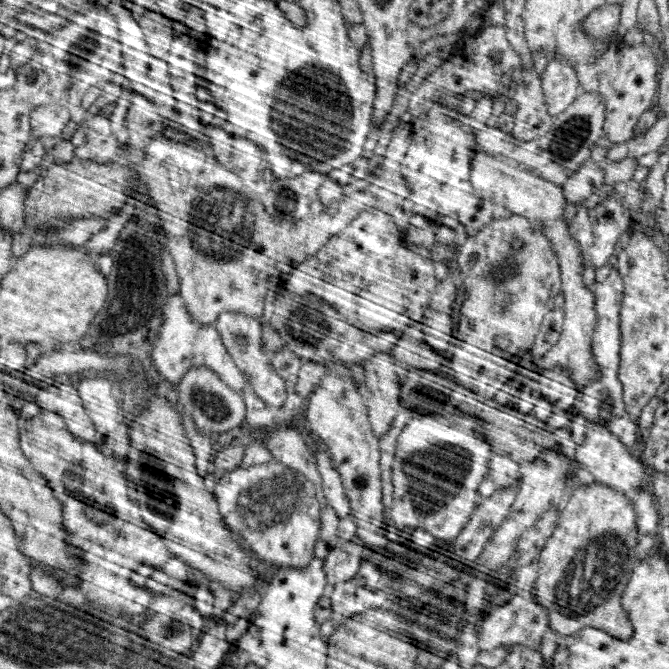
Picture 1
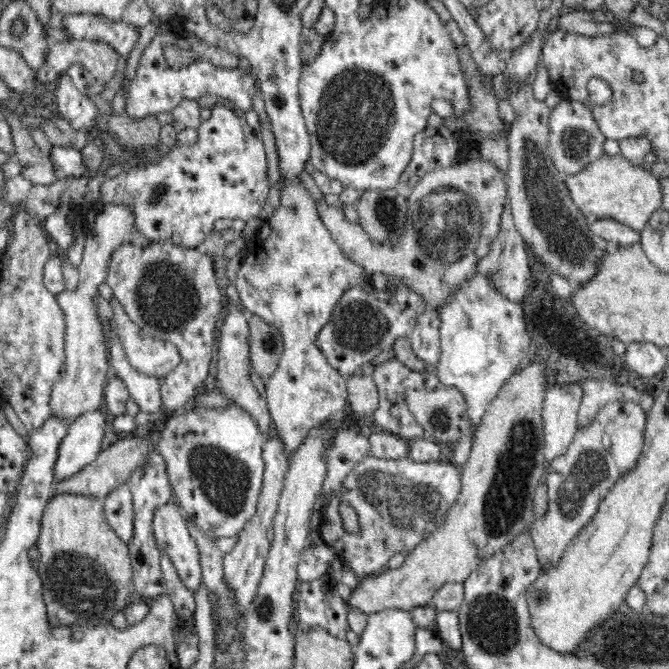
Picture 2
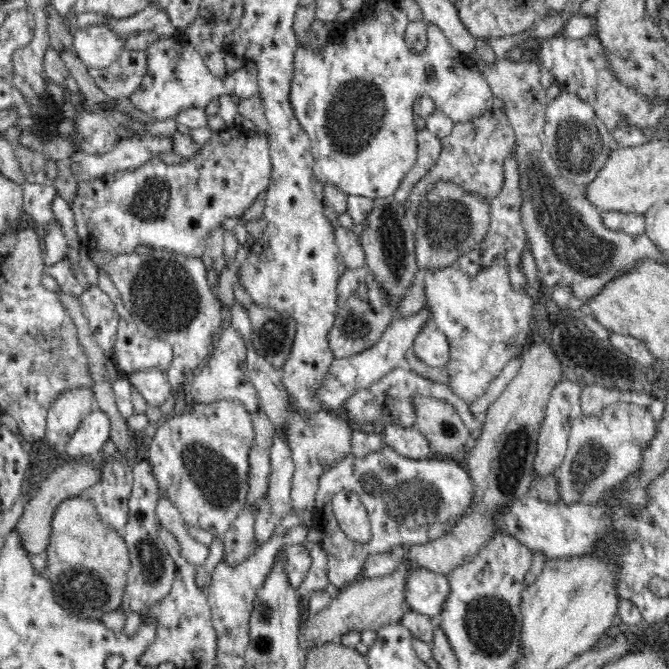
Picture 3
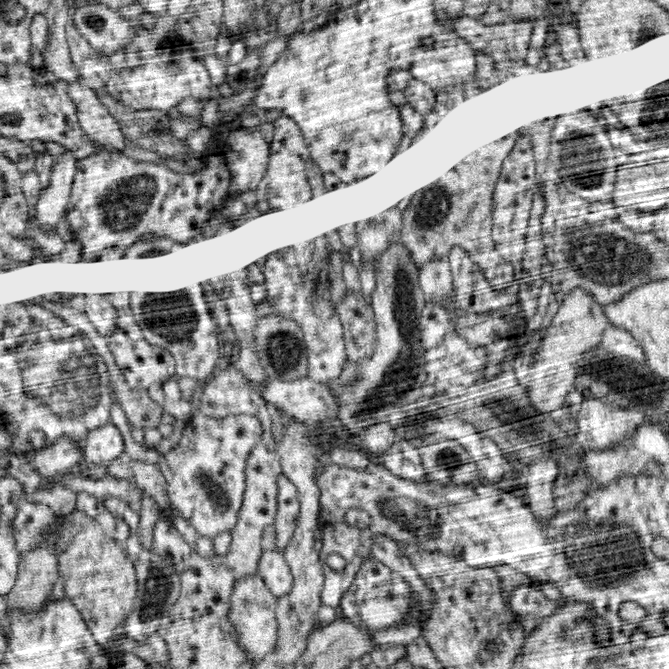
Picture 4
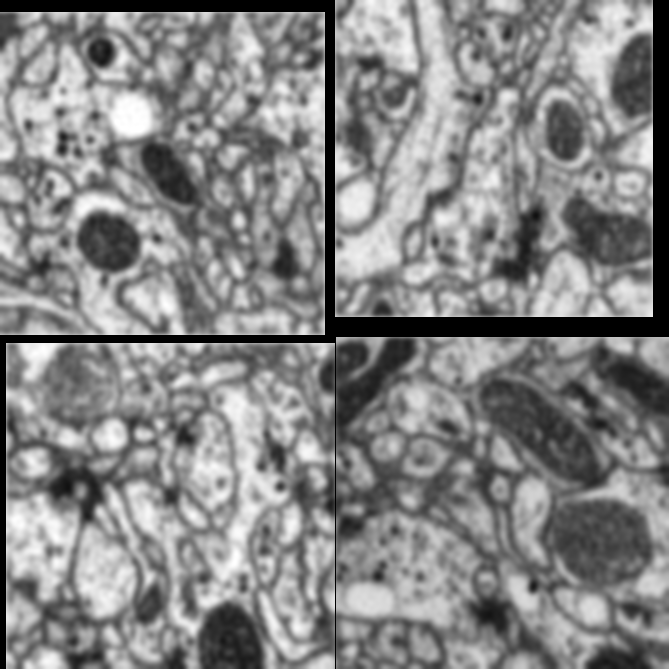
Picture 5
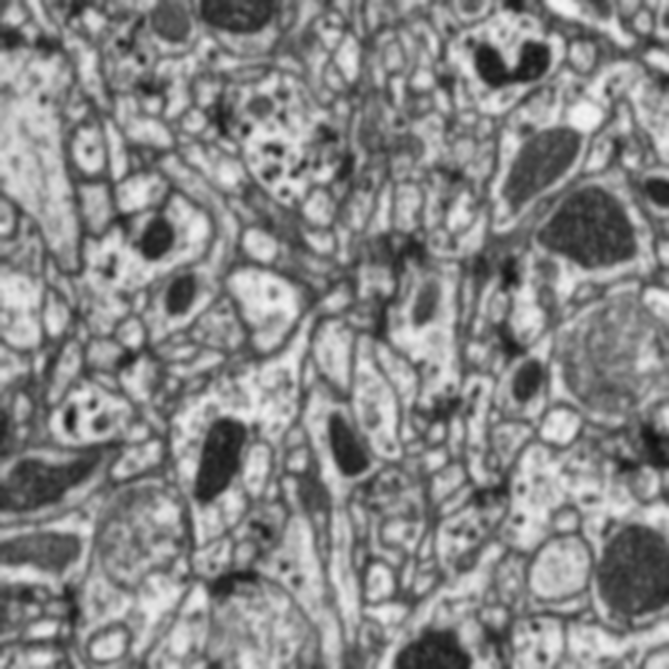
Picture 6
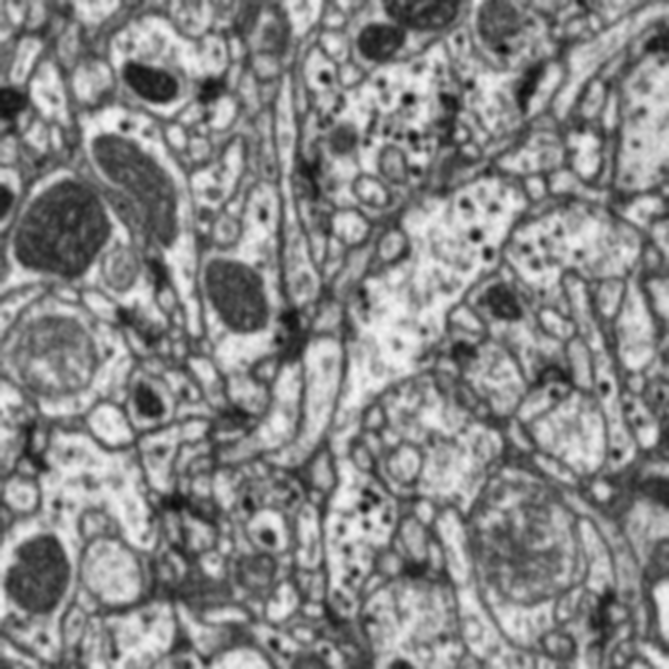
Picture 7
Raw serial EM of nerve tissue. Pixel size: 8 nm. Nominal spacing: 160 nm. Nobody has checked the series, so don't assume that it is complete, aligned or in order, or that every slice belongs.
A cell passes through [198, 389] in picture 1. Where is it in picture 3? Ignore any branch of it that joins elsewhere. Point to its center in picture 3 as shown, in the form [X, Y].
[438, 420]

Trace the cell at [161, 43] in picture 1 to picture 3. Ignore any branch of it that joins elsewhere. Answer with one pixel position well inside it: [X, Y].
[491, 11]

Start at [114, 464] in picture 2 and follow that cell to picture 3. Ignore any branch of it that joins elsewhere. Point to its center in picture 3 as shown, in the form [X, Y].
[35, 526]

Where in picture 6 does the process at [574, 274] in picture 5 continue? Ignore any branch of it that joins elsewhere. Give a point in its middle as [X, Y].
[10, 98]

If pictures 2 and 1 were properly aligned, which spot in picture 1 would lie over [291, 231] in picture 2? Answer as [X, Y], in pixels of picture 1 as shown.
[377, 231]

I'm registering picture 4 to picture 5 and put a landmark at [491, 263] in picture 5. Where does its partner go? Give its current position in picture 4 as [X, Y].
[511, 289]

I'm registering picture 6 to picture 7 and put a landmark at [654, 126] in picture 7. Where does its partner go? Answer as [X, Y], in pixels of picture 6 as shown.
[14, 126]

